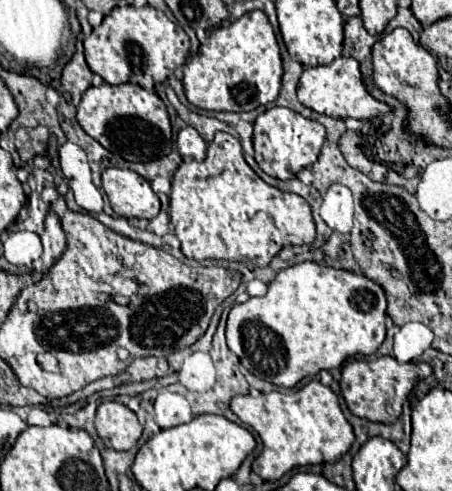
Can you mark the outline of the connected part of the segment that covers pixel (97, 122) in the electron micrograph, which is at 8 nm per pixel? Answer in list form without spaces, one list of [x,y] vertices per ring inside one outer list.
[[[104,82],[98,88],[90,86],[82,94],[78,106],[78,122],[88,136],[128,162],[158,160],[172,150],[172,130],[164,102],[156,92],[148,92],[132,82],[118,86]]]

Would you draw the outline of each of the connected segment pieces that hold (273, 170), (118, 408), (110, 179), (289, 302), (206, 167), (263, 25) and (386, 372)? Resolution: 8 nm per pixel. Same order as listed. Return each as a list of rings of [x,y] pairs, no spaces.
[[[270,108],[264,114],[260,114],[254,122],[254,158],[258,166],[274,178],[290,180],[296,178],[296,172],[302,168],[312,166],[318,160],[320,148],[324,144],[326,130],[322,124],[304,118],[298,112],[292,112],[288,108]]]
[[[104,402],[96,410],[96,432],[108,448],[130,450],[142,436],[136,414],[120,402]]]
[[[104,170],[102,188],[118,216],[150,220],[160,212],[160,200],[152,192],[150,182],[132,170]]]
[[[300,262],[278,272],[266,296],[236,304],[228,314],[226,344],[256,378],[292,388],[306,376],[338,368],[346,358],[374,354],[386,336],[384,290],[362,274]]]
[[[216,132],[214,140],[208,144],[208,156],[202,162],[188,160],[178,166],[172,178],[170,192],[170,222],[174,226],[174,234],[182,244],[182,252],[186,258],[194,260],[230,260],[244,262],[254,266],[268,266],[270,260],[284,248],[294,244],[312,244],[316,238],[316,226],[312,220],[310,204],[290,192],[280,192],[270,186],[246,164],[240,140],[226,134]]]
[[[252,10],[246,12],[242,18],[232,22],[230,26],[218,28],[212,32],[208,42],[200,46],[198,54],[184,64],[184,94],[190,104],[194,104],[200,110],[208,112],[248,112],[254,110],[260,104],[274,102],[280,92],[282,84],[282,60],[280,60],[280,48],[276,42],[276,34],[266,18],[264,12]]]
[[[382,356],[376,360],[353,358],[344,364],[340,376],[340,392],[346,400],[348,410],[364,420],[394,424],[402,414],[402,404],[408,398],[410,390],[426,376],[432,374],[432,368],[426,362],[408,362],[400,364],[396,358]]]

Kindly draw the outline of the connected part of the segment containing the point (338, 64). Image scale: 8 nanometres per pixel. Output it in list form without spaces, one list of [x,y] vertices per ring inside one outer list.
[[[340,56],[328,66],[316,66],[302,72],[298,82],[298,100],[300,104],[316,110],[318,114],[326,114],[332,118],[356,118],[356,120],[370,120],[376,116],[384,116],[390,112],[390,108],[378,100],[374,100],[360,76],[358,62],[352,56]]]

